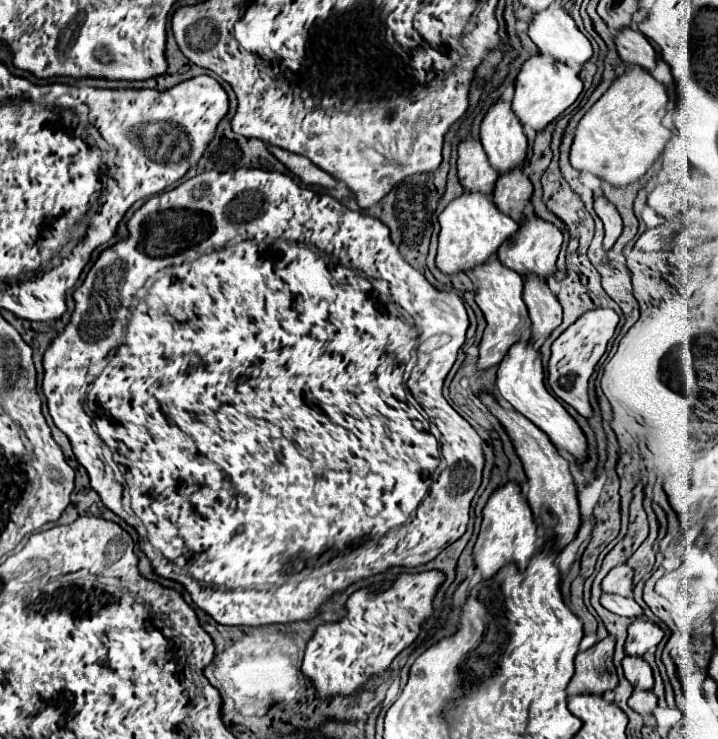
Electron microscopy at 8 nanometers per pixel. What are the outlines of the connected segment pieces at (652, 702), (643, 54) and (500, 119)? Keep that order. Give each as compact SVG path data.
M633 690L629 706L641 716L649 716L657 708L657 696L651 690Z
M631 28L619 30L615 34L615 46L617 46L617 54L623 62L643 66L645 70L655 68L655 48L641 32L631 30Z
M503 98L495 100L483 116L481 144L497 172L511 170L525 158L527 138L523 126Z

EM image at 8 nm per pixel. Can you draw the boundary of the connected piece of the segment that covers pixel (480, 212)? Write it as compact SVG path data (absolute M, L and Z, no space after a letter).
M463 192L459 198L447 204L447 208L439 214L439 250L437 250L437 266L445 274L455 274L455 272L469 272L471 266L479 266L487 262L497 248L509 240L519 224L501 214L501 210L495 206L491 196L479 194L479 192Z

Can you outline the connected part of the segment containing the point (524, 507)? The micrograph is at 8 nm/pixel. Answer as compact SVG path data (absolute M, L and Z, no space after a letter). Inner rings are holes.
M507 482L489 496L483 508L483 522L481 522L479 538L473 550L475 564L481 570L481 576L487 580L493 574L497 574L501 566L509 562L515 562L519 568L525 568L535 548L537 548L537 524L535 524L533 512L527 500L523 498L519 484Z

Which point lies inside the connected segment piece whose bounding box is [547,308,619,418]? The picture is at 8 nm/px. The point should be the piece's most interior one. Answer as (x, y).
(574, 355)

